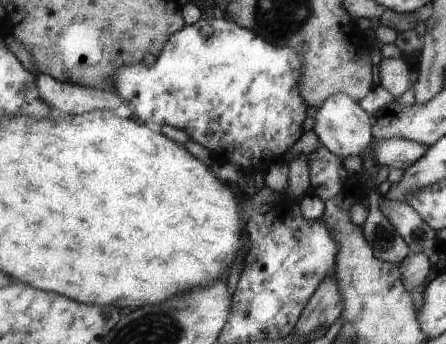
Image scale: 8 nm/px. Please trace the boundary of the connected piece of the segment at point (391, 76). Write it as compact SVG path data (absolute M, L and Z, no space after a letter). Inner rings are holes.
M382 58L378 64L380 85L395 98L400 97L413 86L406 62L399 58Z

